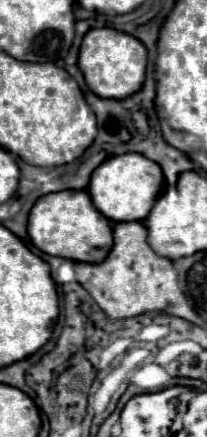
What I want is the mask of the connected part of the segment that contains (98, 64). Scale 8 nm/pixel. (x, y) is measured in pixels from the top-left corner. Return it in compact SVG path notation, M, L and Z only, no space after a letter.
M94 28L82 40L78 66L88 88L100 98L124 100L142 88L146 76L146 48L140 40L114 28Z

